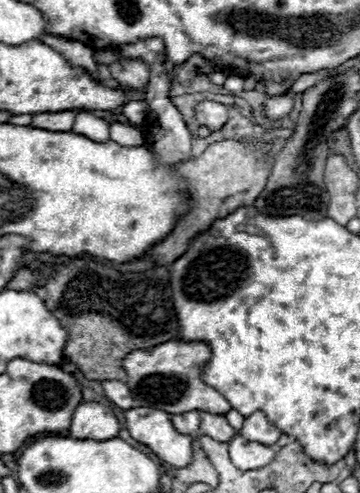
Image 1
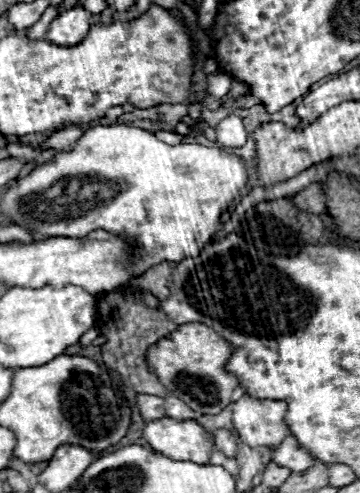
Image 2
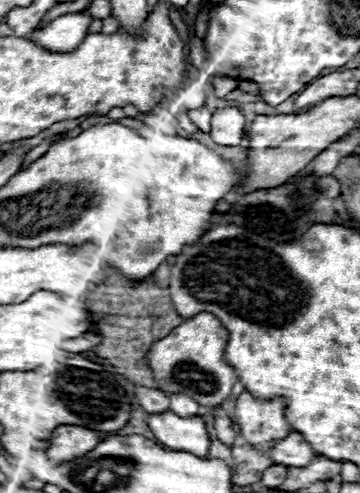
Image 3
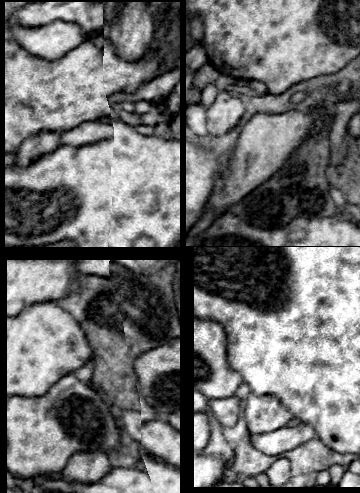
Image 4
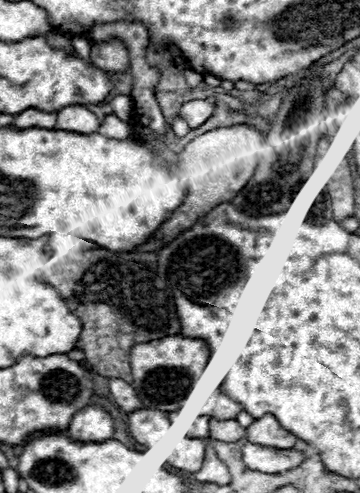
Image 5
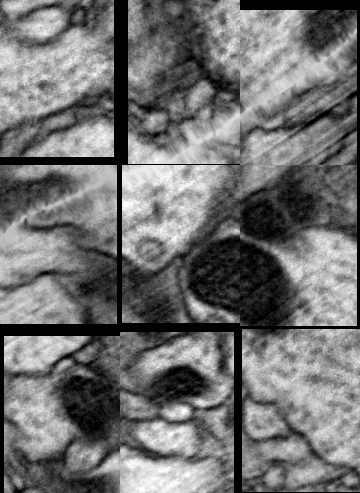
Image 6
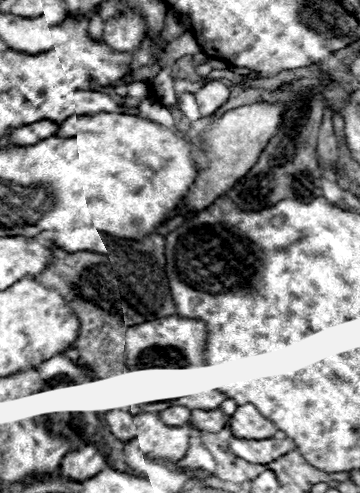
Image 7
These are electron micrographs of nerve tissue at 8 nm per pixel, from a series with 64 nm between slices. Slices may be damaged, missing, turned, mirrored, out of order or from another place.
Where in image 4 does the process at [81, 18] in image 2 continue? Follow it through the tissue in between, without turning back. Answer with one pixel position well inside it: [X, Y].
[56, 40]

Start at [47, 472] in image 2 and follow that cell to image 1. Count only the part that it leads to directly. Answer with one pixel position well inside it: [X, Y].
[92, 419]

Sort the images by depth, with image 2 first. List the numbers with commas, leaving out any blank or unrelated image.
2, 3, 6, 4, 7, 5, 1

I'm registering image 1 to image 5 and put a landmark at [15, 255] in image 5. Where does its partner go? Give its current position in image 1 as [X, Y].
[9, 253]

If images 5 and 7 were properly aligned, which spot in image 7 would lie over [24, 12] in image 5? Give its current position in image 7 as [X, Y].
[39, 24]

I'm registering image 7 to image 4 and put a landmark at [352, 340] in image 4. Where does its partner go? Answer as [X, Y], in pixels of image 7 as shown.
[340, 362]

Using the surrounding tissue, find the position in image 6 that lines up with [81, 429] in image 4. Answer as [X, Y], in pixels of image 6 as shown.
[82, 411]

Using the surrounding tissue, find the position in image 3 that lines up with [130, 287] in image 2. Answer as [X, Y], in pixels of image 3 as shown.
[133, 288]

